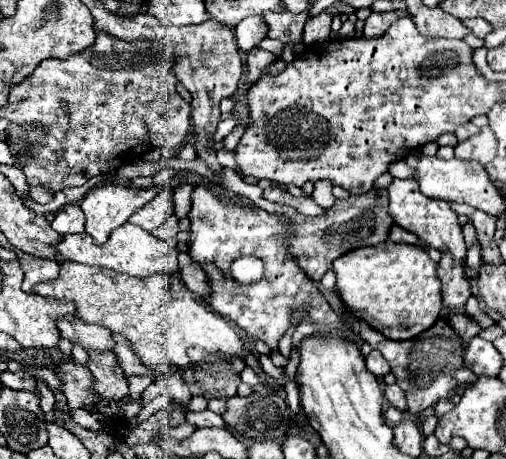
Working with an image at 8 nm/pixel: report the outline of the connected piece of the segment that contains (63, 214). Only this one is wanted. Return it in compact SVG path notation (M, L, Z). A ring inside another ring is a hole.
M67 204L55 214L51 228L59 234L77 234L83 232L83 224L85 224L85 216L81 208L77 204Z

